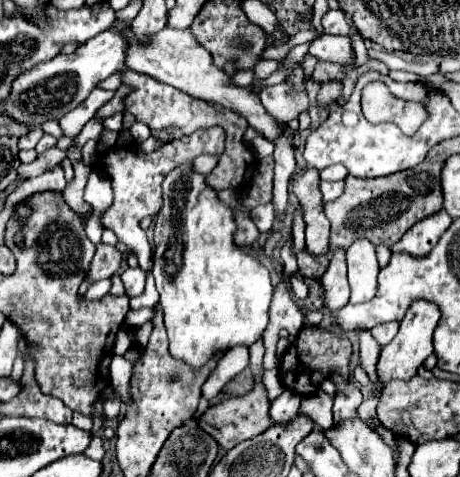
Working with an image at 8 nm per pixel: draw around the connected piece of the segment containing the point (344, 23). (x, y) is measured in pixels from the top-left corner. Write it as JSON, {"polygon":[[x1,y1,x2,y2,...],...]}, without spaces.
{"polygon":[[330,9,328,13,324,13,322,27,324,27,324,33,330,33,330,35,350,35,350,21,340,9,338,11]]}

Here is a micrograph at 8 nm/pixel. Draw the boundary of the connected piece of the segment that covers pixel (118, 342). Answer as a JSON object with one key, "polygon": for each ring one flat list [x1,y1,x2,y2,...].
{"polygon":[[122,325,122,329,118,331,118,337,116,337,114,342,114,355,124,355,132,347,132,341,124,333,124,329,128,329,128,325]]}

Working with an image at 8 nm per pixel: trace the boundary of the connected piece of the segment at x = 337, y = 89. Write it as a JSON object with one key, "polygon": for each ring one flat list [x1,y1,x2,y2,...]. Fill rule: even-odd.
{"polygon":[[328,81,328,83,322,83,316,101,318,101,318,107,330,107,330,105,338,103,340,97,342,97,342,83,340,81]]}

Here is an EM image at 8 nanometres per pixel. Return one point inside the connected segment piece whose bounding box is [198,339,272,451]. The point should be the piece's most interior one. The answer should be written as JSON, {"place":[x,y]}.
{"place":[232,421]}

